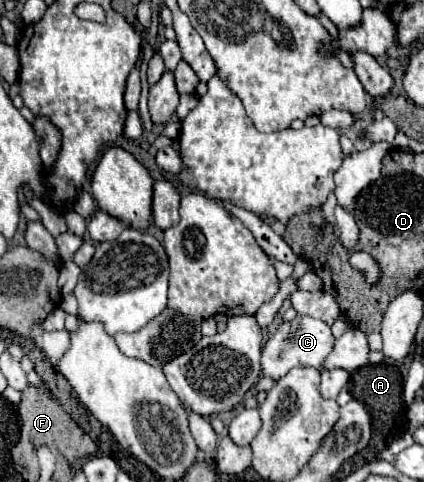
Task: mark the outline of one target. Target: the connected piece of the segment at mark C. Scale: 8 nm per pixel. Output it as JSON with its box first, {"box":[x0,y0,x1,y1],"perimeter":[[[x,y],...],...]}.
{"box":[261,314,335,380],"perimeter":[[[297,314],[295,320],[283,322],[273,336],[263,346],[261,354],[261,376],[271,378],[271,380],[281,380],[291,368],[301,366],[301,368],[321,368],[325,358],[331,354],[335,346],[335,338],[331,334],[331,326],[325,324],[323,320],[311,318],[311,316],[301,316]]]}

